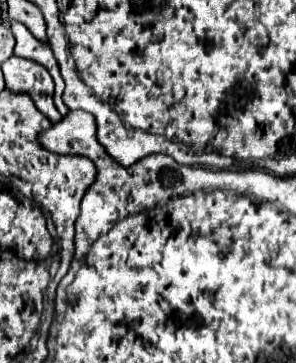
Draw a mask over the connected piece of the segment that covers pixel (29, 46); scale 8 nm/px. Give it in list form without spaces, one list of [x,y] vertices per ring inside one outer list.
[[[12,22],[12,34],[14,34],[14,38],[16,38],[14,54],[44,64],[44,66],[48,68],[48,72],[52,74],[54,84],[56,84],[54,104],[56,104],[58,112],[60,112],[62,116],[66,116],[70,110],[66,108],[66,104],[64,104],[64,100],[62,100],[64,82],[62,82],[62,76],[60,76],[60,70],[58,70],[58,62],[56,62],[56,58],[54,58],[54,54],[52,54],[50,44],[38,40],[36,36],[32,36],[32,32],[28,32],[28,28],[26,28],[24,24],[20,24],[20,22]]]

